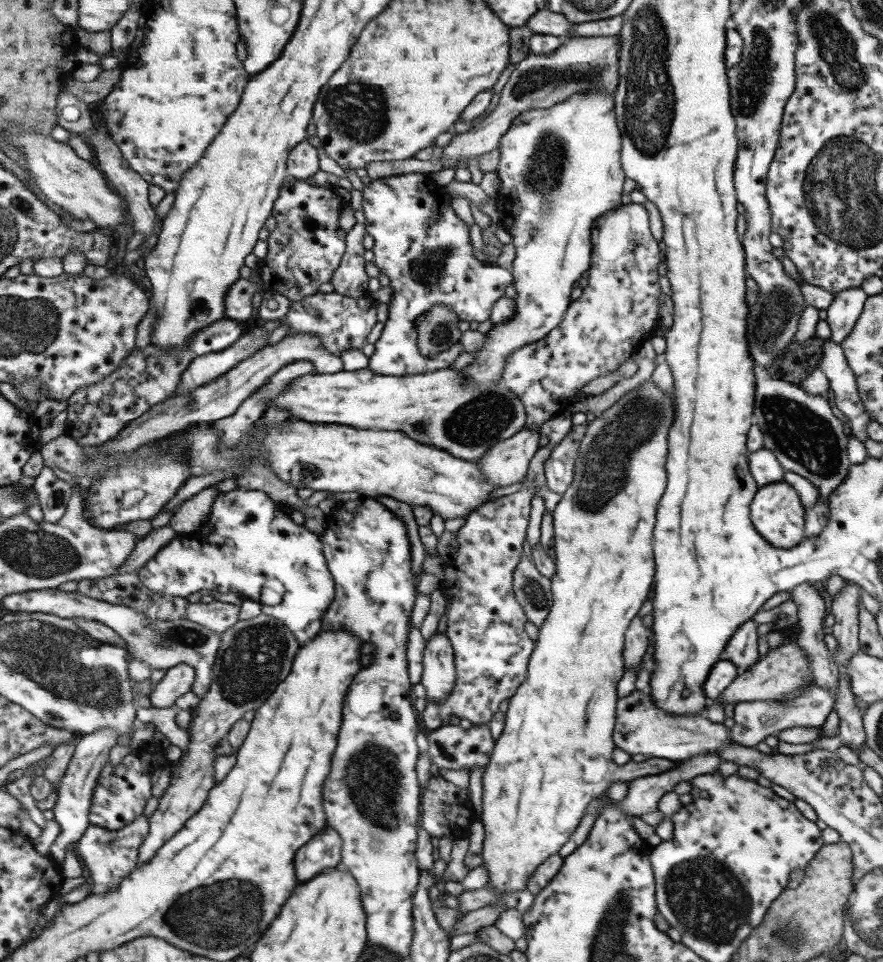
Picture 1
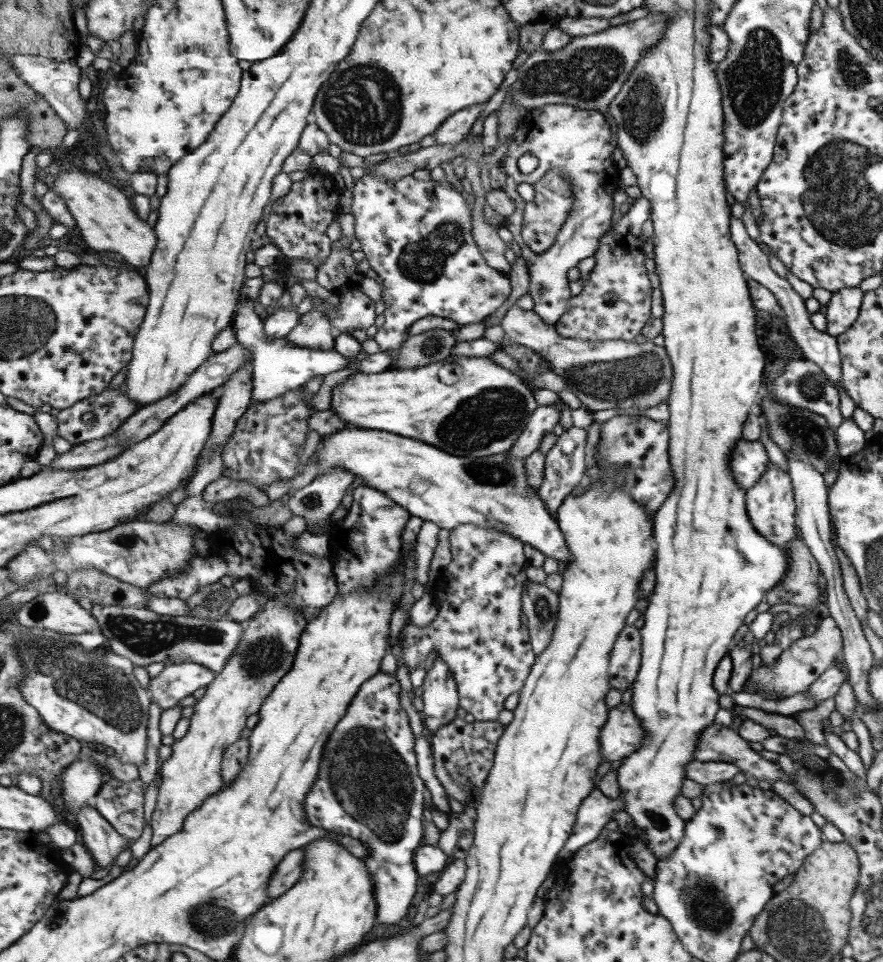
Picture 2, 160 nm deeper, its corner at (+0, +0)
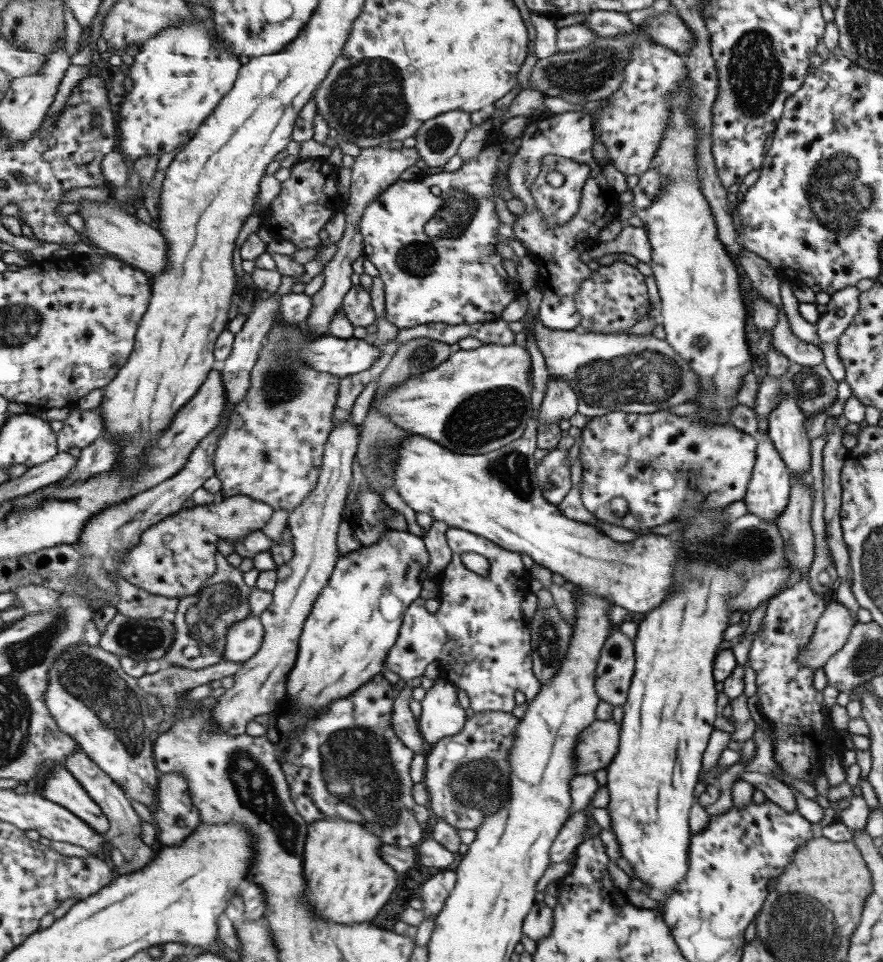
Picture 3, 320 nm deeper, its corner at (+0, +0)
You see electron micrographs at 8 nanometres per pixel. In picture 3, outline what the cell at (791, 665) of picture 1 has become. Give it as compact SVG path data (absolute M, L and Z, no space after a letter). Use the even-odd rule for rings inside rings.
M832 597L828 599L808 645L799 651L798 663L813 672L822 668L825 661L845 644L853 625L849 609Z

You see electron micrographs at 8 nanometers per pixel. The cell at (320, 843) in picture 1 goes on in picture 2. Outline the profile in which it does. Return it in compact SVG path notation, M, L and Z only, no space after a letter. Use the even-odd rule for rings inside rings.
M303 849L295 850L278 864L279 870L271 876L268 896L270 900L275 900L283 896L291 887L301 878L304 871L305 851Z

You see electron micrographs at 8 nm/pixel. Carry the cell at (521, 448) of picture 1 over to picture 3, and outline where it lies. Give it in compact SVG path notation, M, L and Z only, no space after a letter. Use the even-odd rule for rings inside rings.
M549 378L536 418L538 424L555 424L559 420L567 420L575 414L577 395L567 382Z

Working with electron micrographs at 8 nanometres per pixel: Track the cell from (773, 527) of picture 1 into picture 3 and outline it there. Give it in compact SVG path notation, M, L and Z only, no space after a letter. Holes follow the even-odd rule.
M765 432L755 435L755 460L752 466L749 482L742 501L745 504L747 514L757 516L759 520L774 523L779 520L781 512L785 509L788 501L789 489L791 483L791 474L785 463L781 460L779 454L773 446L772 440Z

